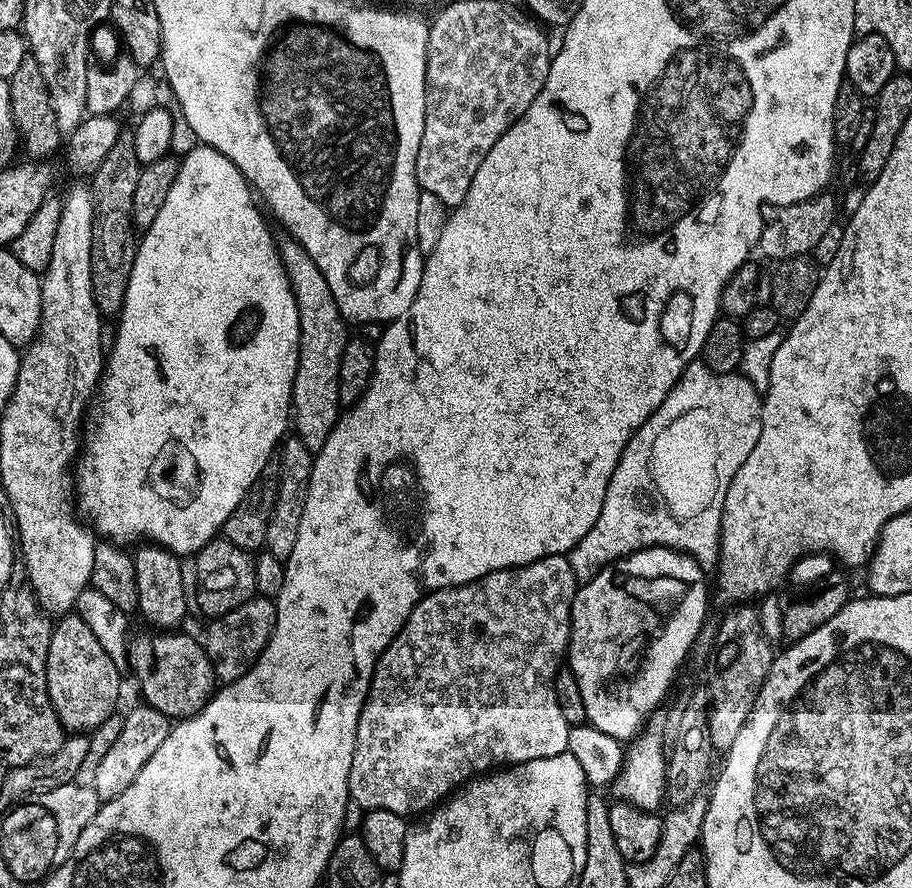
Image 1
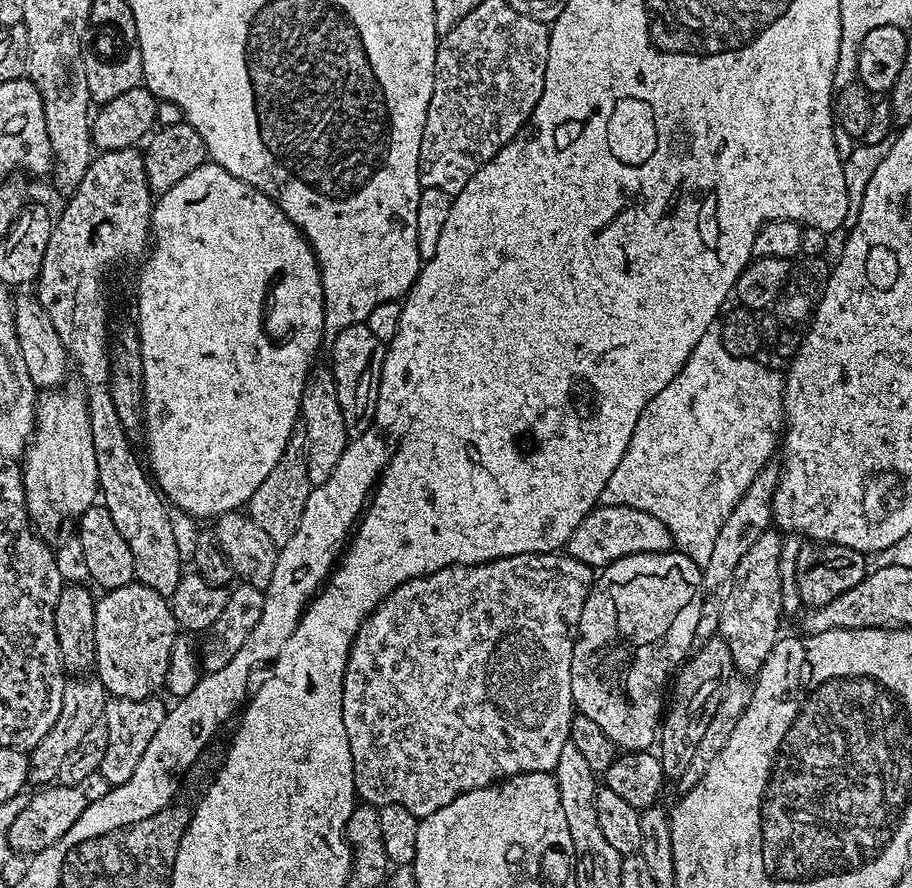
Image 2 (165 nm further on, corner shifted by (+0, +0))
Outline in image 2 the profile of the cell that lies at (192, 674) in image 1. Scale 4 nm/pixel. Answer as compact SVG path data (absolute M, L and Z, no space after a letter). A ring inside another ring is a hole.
M133 582L109 588L96 601L94 614L95 675L104 683L109 697L146 700L165 687L171 650L178 635L178 625L171 603L150 586Z

